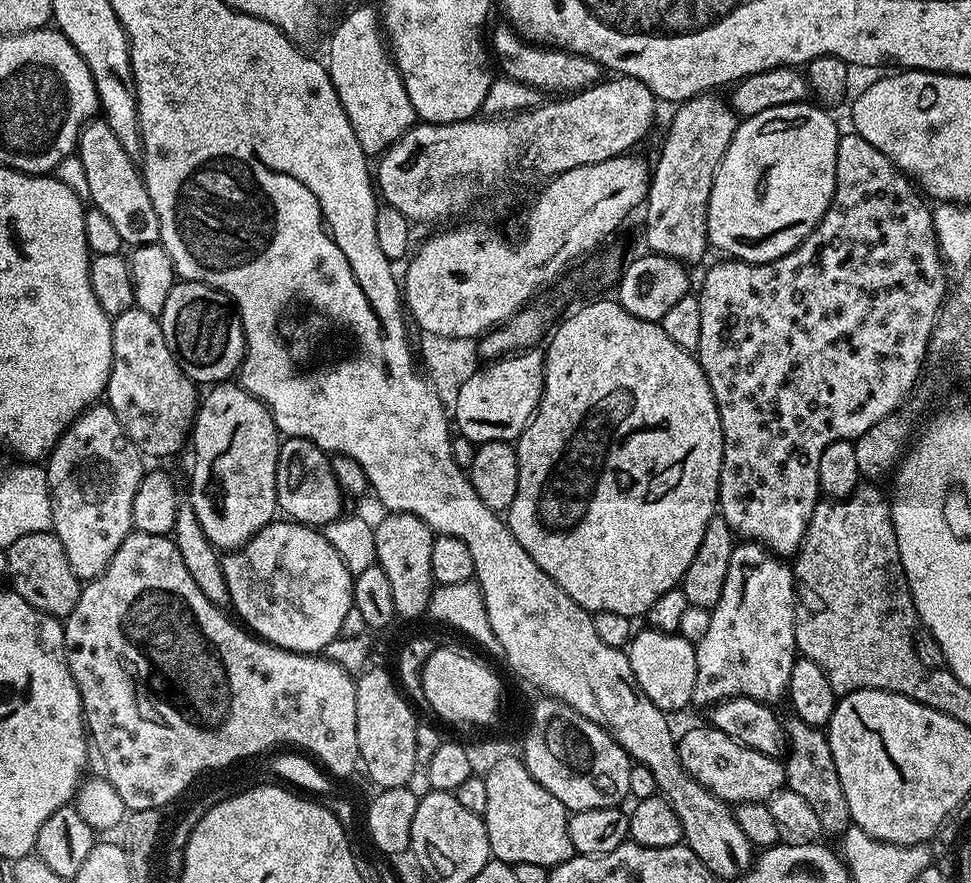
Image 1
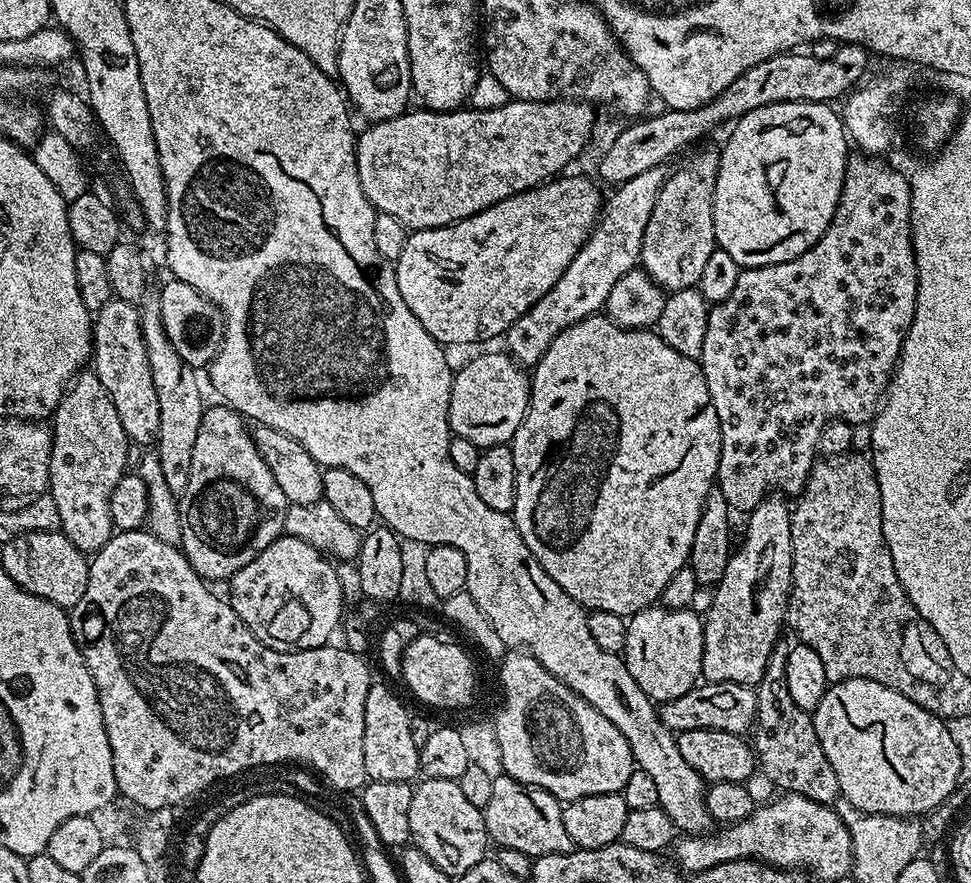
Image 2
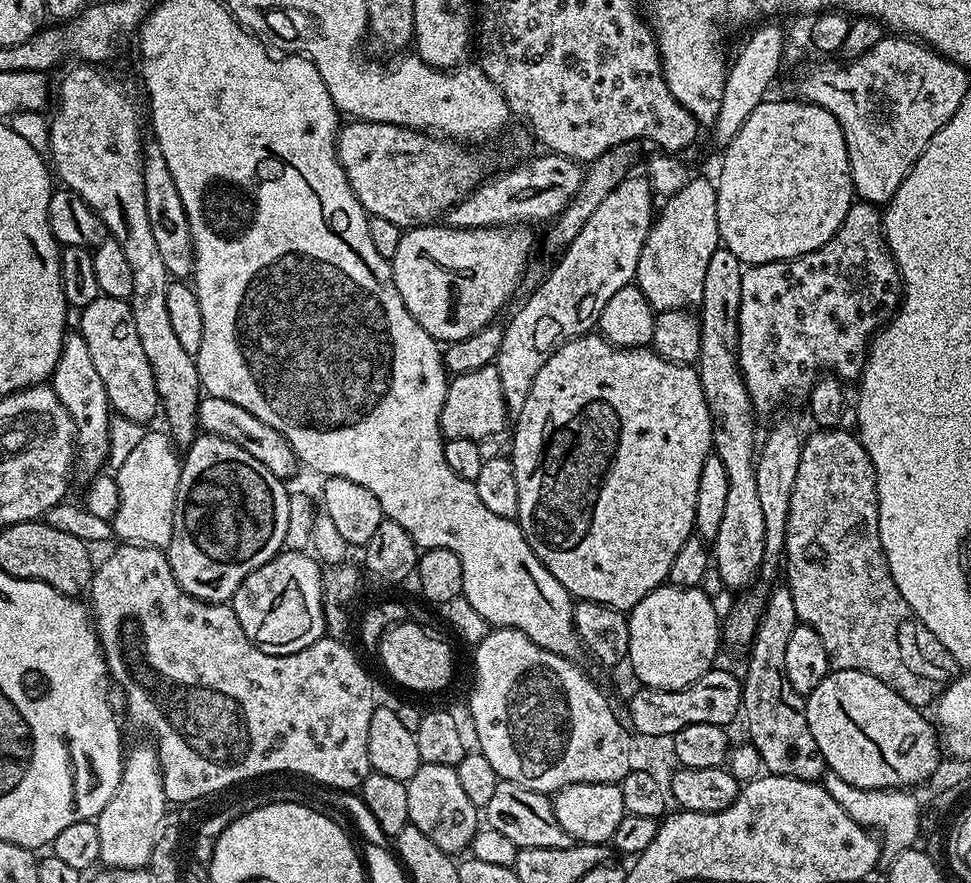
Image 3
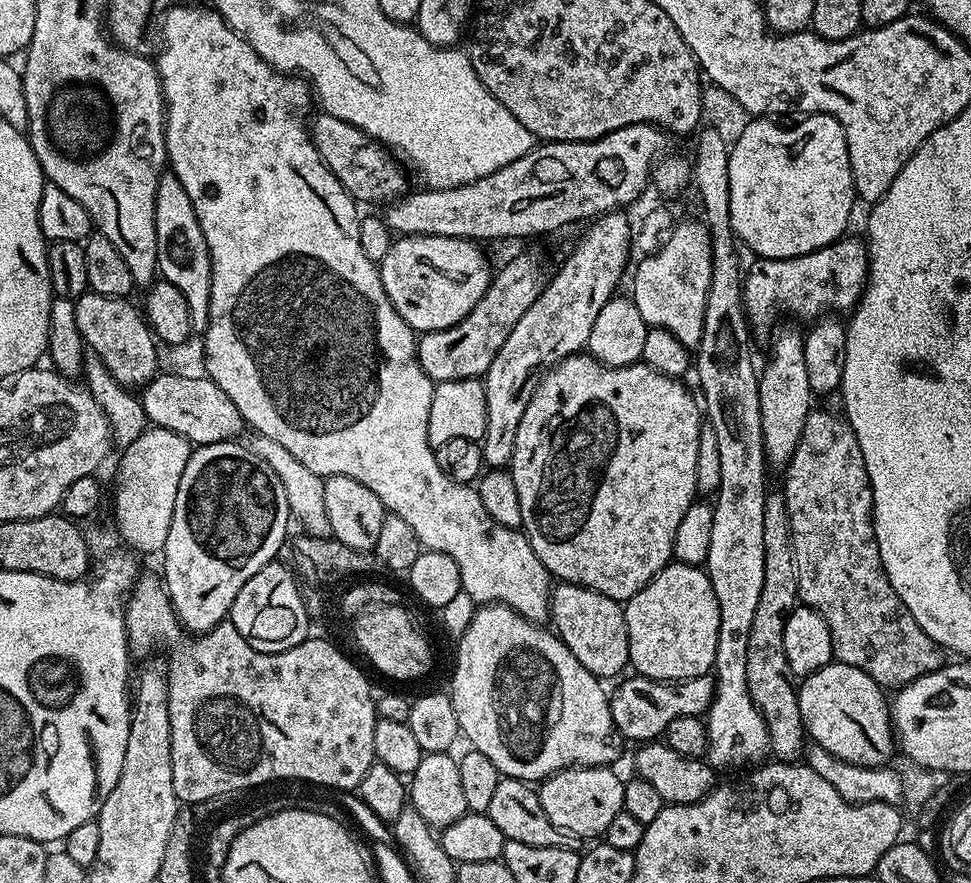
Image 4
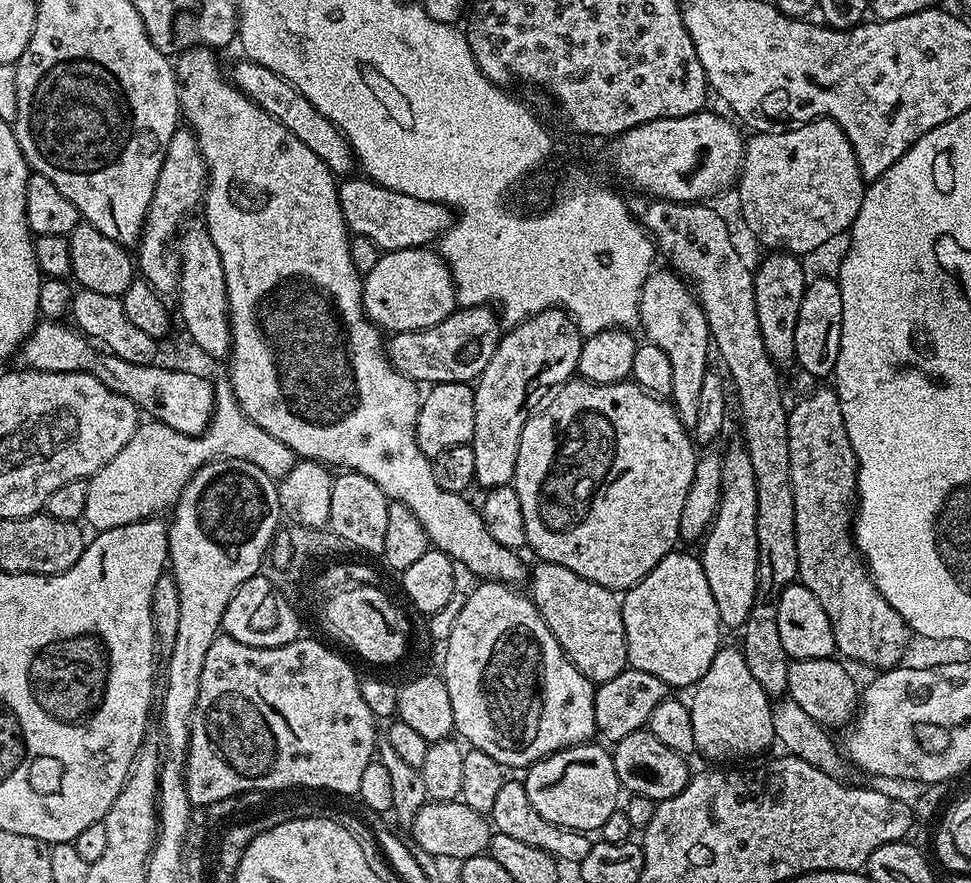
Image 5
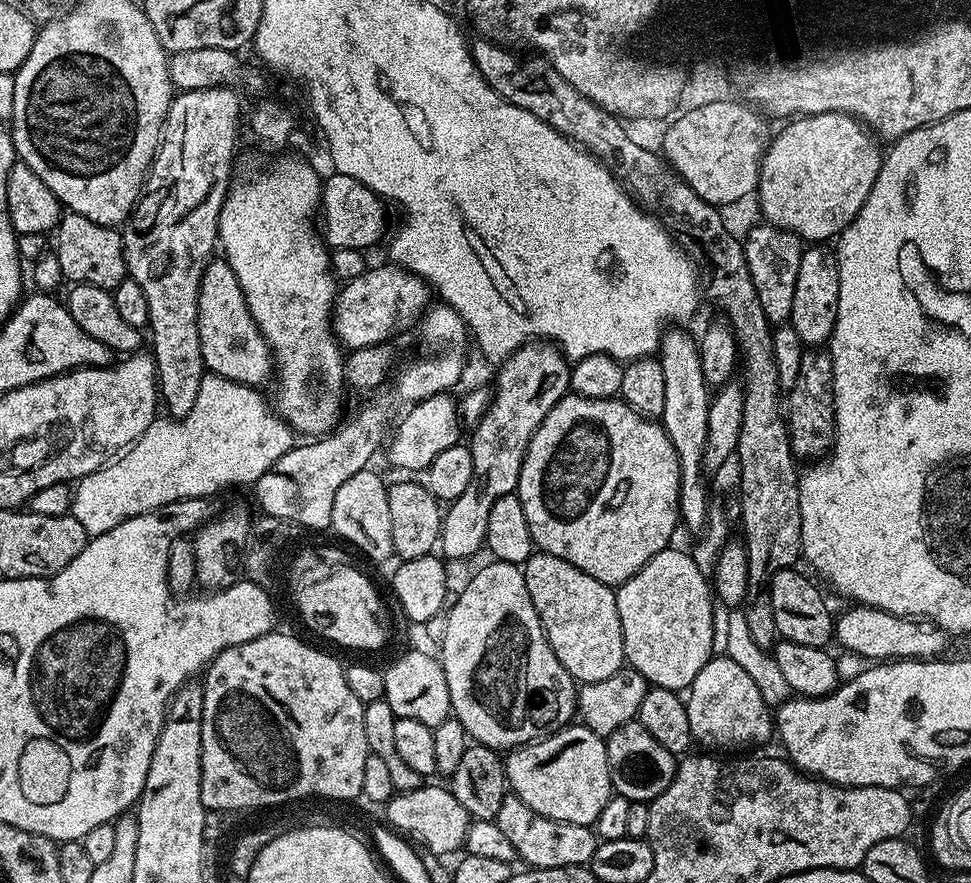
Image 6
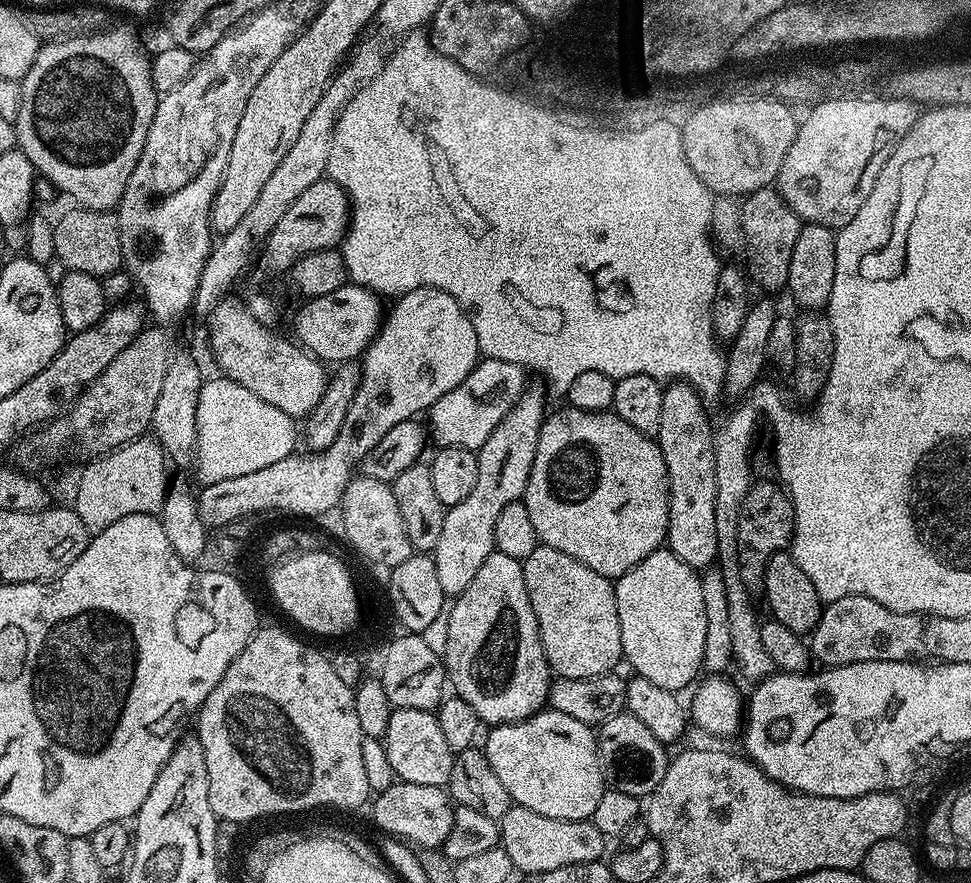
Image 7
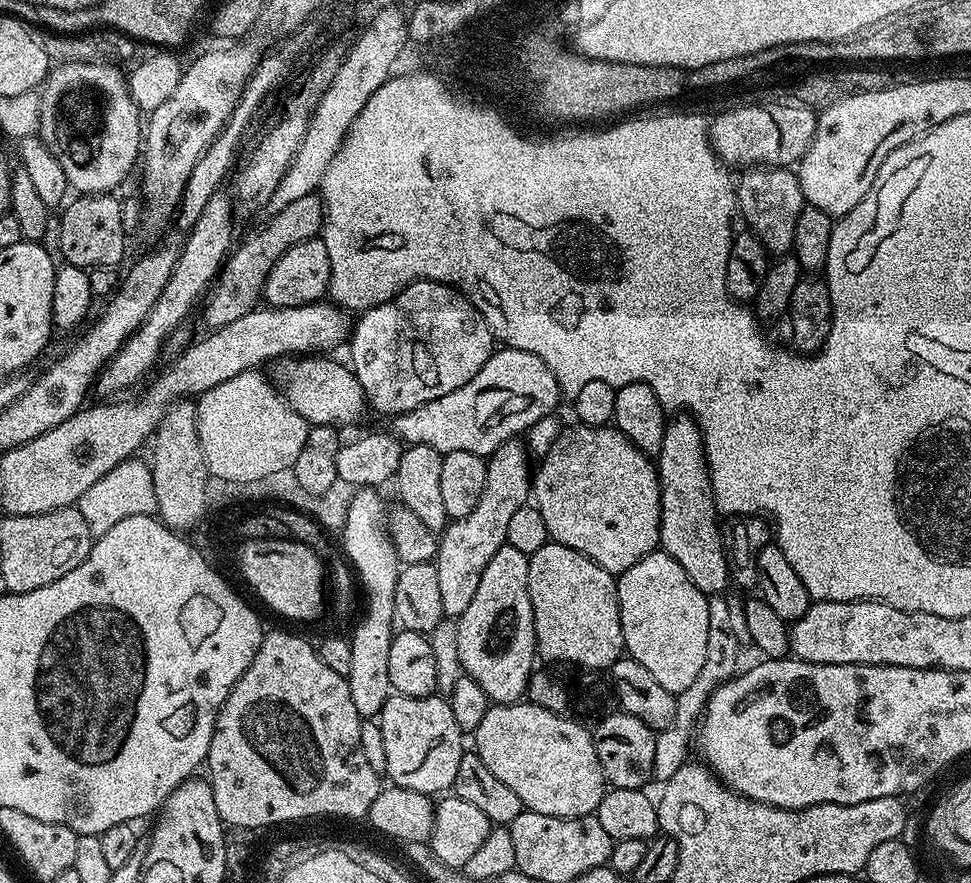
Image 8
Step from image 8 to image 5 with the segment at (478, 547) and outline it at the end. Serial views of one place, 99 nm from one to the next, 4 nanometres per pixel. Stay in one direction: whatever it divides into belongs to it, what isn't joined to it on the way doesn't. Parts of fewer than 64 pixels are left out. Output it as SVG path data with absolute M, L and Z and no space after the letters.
M547 308L544 312L539 312L522 321L521 324L509 327L503 333L498 342L498 346L494 350L494 358L490 358L490 366L486 366L486 370L482 370L479 380L475 381L474 391L474 434L472 435L471 446L474 450L474 474L476 475L475 483L481 484L481 489L497 488L503 484L512 484L516 475L516 463L518 462L518 442L522 438L522 426L526 426L526 422L531 418L533 412L537 411L555 393L556 389L562 384L568 383L577 375L576 367L578 366L578 358L580 357L580 345L582 337L580 330L577 328L572 317L562 308Z

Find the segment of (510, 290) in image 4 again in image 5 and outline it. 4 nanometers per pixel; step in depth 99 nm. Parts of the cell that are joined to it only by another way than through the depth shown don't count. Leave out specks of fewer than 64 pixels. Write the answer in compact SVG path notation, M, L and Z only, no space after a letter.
M479 304L473 308L457 307L446 319L438 322L438 326L430 326L426 330L410 330L398 332L387 341L386 351L389 360L406 378L415 380L417 385L434 384L466 384L479 380L482 370L490 366L490 358L494 358L494 350L502 335L502 320L491 307Z

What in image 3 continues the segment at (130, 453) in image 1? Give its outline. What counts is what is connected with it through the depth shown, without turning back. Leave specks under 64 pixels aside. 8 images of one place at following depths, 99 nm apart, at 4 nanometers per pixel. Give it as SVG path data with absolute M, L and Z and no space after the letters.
M72 330L65 335L62 354L58 354L58 362L50 377L50 387L54 394L58 394L62 406L66 406L76 427L75 471L87 478L95 477L108 463L110 424L114 411L106 394L106 386L102 386L102 378L90 358L90 346L86 346L86 338L82 338L79 331Z

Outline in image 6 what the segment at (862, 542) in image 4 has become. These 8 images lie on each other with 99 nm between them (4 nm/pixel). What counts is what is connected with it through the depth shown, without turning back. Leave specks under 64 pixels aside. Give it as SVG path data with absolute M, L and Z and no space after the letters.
M804 350L800 356L800 369L792 389L786 392L786 419L788 437L792 439L792 454L797 458L820 458L832 447L836 439L836 407L834 406L834 366L832 357L824 350Z

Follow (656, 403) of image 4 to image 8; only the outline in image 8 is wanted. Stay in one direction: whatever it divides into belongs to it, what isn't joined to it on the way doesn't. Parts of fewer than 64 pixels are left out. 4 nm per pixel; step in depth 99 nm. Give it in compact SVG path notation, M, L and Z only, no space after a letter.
M577 423L575 427L565 427L561 431L560 437L556 439L554 444L550 446L550 450L539 461L540 469L537 472L535 469L531 495L534 497L537 510L542 514L542 522L546 522L549 537L555 543L570 546L570 550L578 550L578 554L586 554L586 558L590 558L607 572L619 574L630 570L630 566L637 564L643 556L648 556L657 551L660 543L660 478L656 475L655 463L645 456L643 452L639 452L616 427L587 428L582 423Z

